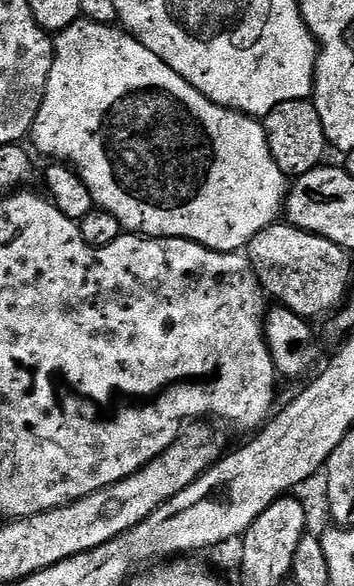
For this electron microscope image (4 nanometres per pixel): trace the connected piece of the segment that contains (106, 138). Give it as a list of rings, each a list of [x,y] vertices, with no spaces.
[[[82,17],[71,27],[65,27],[57,32],[54,39],[52,69],[48,73],[44,101],[36,113],[33,139],[39,153],[47,155],[47,160],[69,163],[77,171],[84,185],[88,185],[88,193],[92,193],[94,205],[112,213],[112,217],[120,221],[122,230],[126,233],[145,235],[152,239],[191,239],[192,242],[213,251],[241,252],[249,248],[256,233],[272,225],[284,211],[288,177],[280,171],[273,160],[263,124],[255,116],[243,115],[241,111],[233,111],[231,107],[216,105],[216,101],[204,97],[200,89],[188,85],[188,81],[184,81],[184,77],[176,73],[176,69],[164,65],[164,61],[160,61],[160,57],[152,53],[152,49],[148,49],[133,35],[114,25],[94,23],[93,20]]]

